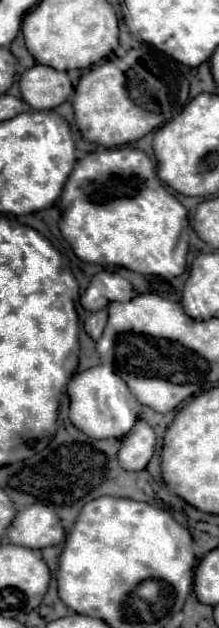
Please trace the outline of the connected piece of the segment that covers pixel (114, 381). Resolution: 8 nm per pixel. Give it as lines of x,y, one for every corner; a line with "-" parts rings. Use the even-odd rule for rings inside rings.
96,365
82,373
76,373
66,387
66,395
70,399
70,407
68,407
70,421
88,437
94,437
94,439
116,437
116,439
120,439
136,423
136,413
134,413
136,399
132,397
126,383
108,365

